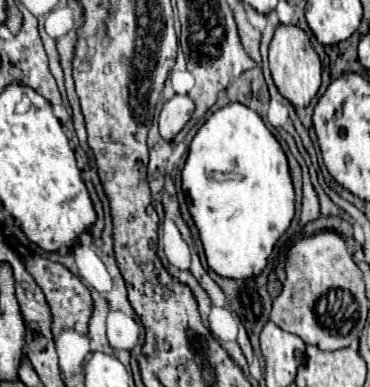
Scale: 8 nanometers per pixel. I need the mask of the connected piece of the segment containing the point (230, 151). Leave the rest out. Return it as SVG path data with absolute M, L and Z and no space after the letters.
M227 103L211 113L189 145L189 157L181 171L181 187L189 197L189 213L199 229L209 267L229 279L259 275L267 265L273 245L287 231L295 215L295 193L287 157L261 117L241 103Z

